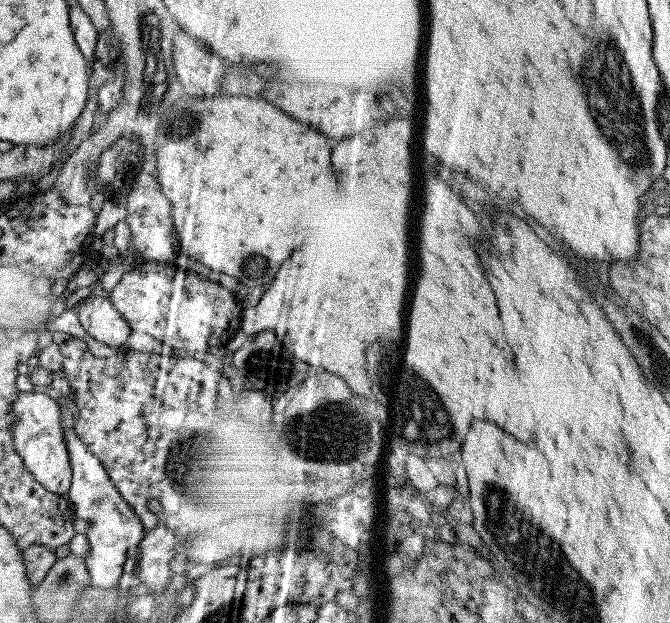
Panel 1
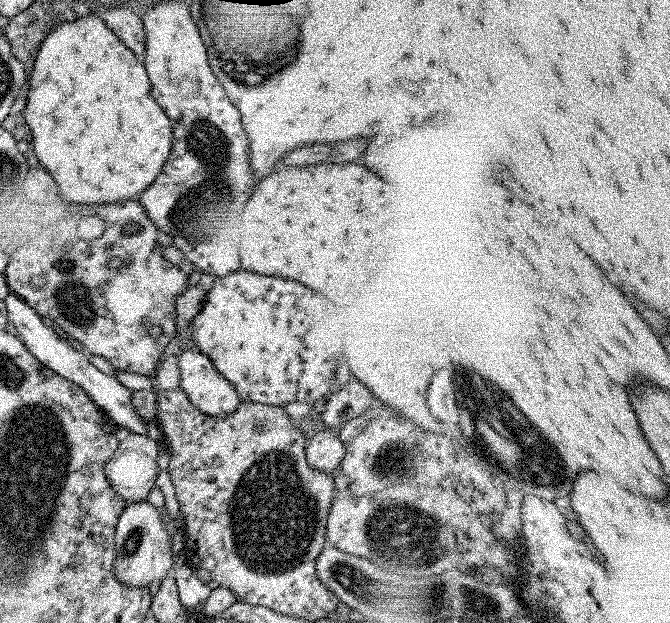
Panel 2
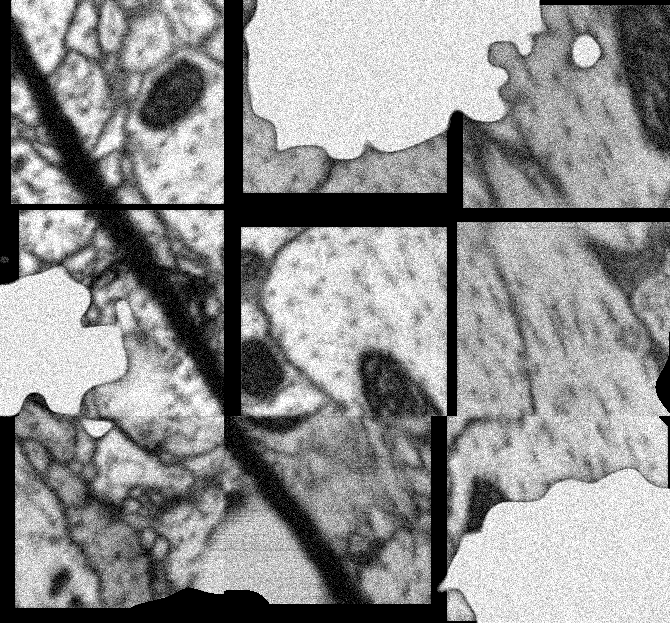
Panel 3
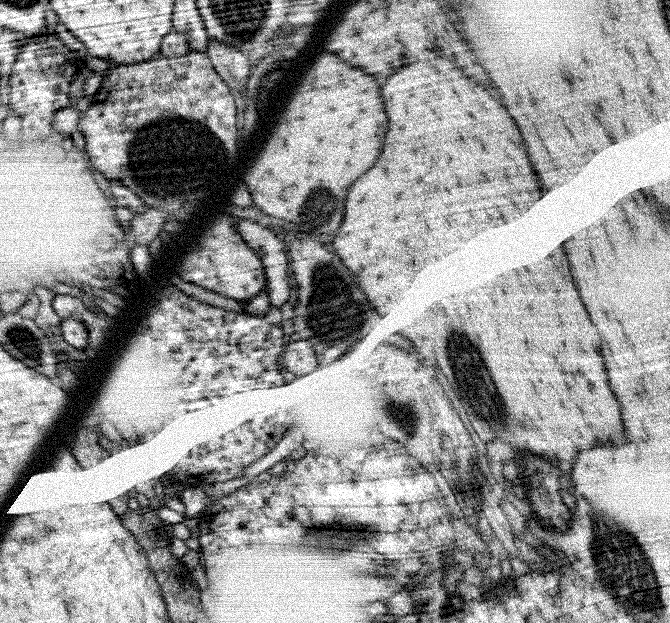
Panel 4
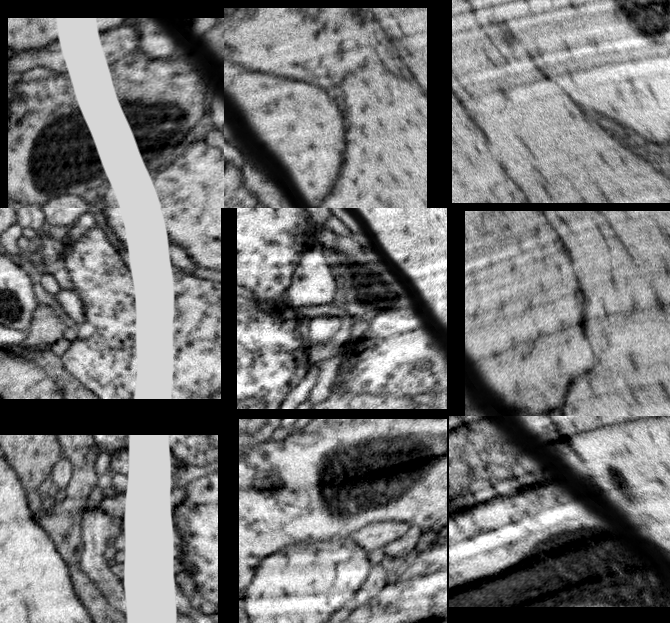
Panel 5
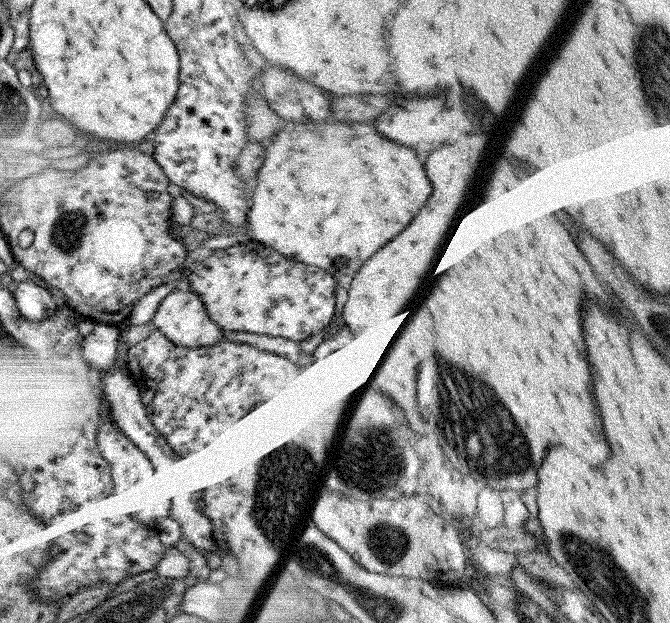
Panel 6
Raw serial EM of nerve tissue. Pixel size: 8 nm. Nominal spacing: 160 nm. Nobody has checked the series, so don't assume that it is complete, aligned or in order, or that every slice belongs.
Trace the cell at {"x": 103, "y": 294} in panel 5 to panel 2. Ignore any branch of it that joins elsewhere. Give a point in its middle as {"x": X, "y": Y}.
{"x": 252, "y": 513}

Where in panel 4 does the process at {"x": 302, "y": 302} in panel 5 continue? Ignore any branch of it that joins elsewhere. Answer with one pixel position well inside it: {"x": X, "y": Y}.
{"x": 262, "y": 241}

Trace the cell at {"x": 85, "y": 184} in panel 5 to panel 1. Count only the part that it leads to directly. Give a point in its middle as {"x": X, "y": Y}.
{"x": 22, "y": 163}

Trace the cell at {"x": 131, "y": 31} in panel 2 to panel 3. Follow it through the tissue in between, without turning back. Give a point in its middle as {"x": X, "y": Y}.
{"x": 81, "y": 37}

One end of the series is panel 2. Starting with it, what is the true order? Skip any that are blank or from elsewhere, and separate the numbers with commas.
2, 6, 1, 3, 4, 5

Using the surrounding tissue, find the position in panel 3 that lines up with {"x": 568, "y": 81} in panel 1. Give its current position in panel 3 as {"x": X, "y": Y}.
{"x": 612, "y": 92}

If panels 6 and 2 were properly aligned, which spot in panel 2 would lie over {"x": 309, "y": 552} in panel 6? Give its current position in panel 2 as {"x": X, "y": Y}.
{"x": 324, "y": 564}

